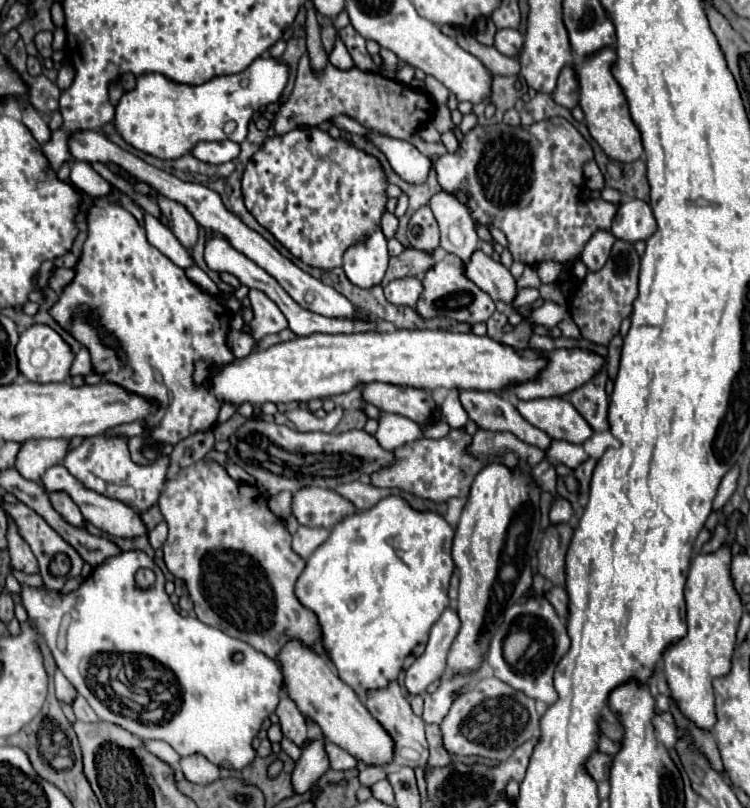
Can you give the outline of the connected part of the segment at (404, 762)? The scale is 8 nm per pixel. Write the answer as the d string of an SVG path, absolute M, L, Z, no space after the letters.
M392 680L384 688L368 690L366 698L364 698L364 704L372 712L372 716L388 730L388 734L396 742L396 746L394 746L394 760L388 766L384 766L384 770L388 772L388 768L394 768L394 766L410 766L410 768L416 768L418 764L424 766L426 758L428 758L428 742L426 742L426 736L424 736L424 720L418 718L412 712L410 704L408 704L408 698L402 692L398 680Z

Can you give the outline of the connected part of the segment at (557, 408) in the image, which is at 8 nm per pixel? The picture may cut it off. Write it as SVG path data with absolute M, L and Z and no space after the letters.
M538 398L516 404L518 412L536 428L544 430L552 440L566 440L570 444L584 444L594 436L590 424L576 412L576 408L562 398Z

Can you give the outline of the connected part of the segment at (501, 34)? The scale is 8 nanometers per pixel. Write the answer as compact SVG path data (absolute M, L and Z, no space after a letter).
M504 28L504 30L498 30L496 36L494 36L494 48L506 56L514 56L518 54L518 50L522 48L524 44L524 38L518 30L512 30L512 28Z

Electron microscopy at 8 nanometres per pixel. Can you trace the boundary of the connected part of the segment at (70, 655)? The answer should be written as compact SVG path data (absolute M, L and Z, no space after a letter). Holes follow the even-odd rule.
M134 550L134 552L122 552L110 560L106 560L106 564L94 568L94 572L80 584L78 590L70 592L70 594L58 594L54 590L38 590L38 588L32 588L32 586L24 586L22 584L22 590L20 590L20 598L22 598L22 604L30 616L30 620L38 626L38 632L44 636L46 644L50 646L52 650L52 656L58 664L58 668L64 672L64 676L70 680L70 684L76 688L78 694L82 694L88 704L92 706L92 710L96 712L96 716L100 720L106 720L106 722L114 722L122 728L126 728L128 732L144 738L144 740L164 740L168 742L180 756L190 756L194 752L200 752L204 754L210 762L214 762L216 766L222 766L222 768L234 768L234 770L242 770L244 766L250 764L250 760L256 756L254 748L252 748L252 740L254 736L258 734L264 718L268 718L276 704L278 704L278 698L280 698L280 684L282 684L282 672L278 670L276 662L270 660L268 656L262 656L262 652L254 650L250 644L242 642L242 640L234 640L230 638L228 634L224 634L222 630L214 628L214 626L206 626L204 622L200 622L198 618L190 618L190 616L180 616L174 608L172 608L172 602L164 590L164 574L162 570L152 562L152 558L148 558L142 550ZM140 568L150 568L154 574L156 574L156 584L154 588L150 590L138 590L136 584L132 582L132 576L136 574L136 570ZM234 652L242 652L244 654L244 660L234 664L232 662L232 654Z

